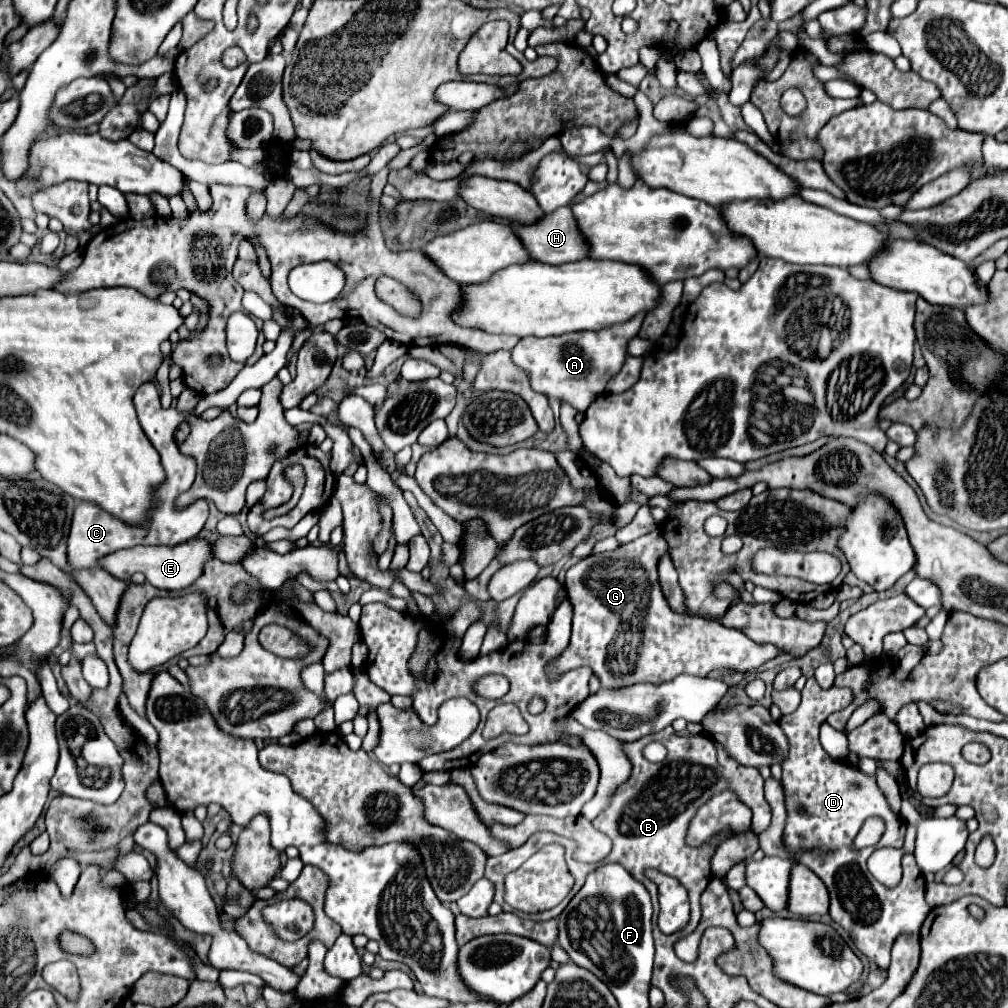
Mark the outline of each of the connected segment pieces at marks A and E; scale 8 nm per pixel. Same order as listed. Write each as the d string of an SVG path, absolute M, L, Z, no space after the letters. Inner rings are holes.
M637 315L633 323L623 323L621 327L605 327L605 331L573 331L559 337L525 337L511 351L513 363L529 371L531 387L537 393L567 403L577 411L585 411L599 395L605 393L607 383L615 377L625 359L627 343L639 333L645 315Z
M191 539L181 545L173 545L173 547L139 545L139 547L131 547L131 549L121 549L121 551L101 557L99 567L105 569L107 573L111 573L119 581L129 581L133 573L143 573L147 577L147 581L157 589L183 591L203 575L209 559L213 559L213 543L209 539Z

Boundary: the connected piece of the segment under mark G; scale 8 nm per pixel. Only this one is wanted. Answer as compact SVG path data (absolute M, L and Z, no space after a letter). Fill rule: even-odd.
M653 529L615 551L579 559L567 569L565 591L573 605L573 633L561 657L547 665L549 679L558 679L572 667L587 665L603 689L623 689L637 683L661 685L681 673L707 677L709 671L721 667L727 671L751 671L777 657L773 645L757 645L741 629L721 623L711 625L673 611L657 575L659 559L665 553L669 553L667 539L661 529Z

